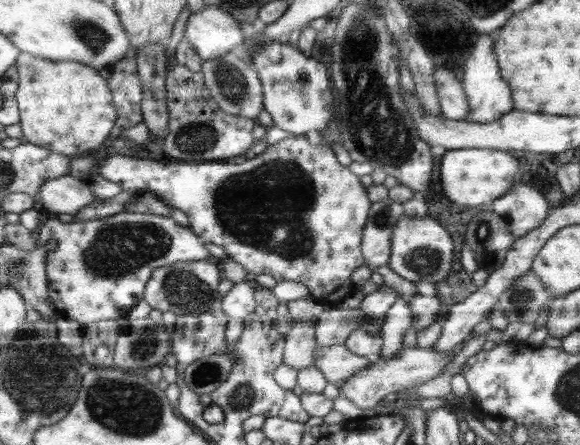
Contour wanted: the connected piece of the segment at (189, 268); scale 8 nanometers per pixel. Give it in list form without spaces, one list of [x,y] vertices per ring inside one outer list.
[[[180,261],[157,267],[151,272],[143,291],[143,300],[161,312],[171,311],[177,318],[189,313],[203,312],[216,306],[213,293],[217,293],[221,281],[217,261]]]

